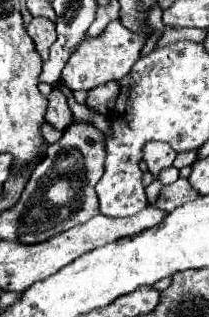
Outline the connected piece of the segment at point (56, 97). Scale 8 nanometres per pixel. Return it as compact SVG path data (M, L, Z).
M60 81L60 87L52 89L52 93L48 95L48 109L46 109L46 121L60 131L64 131L72 121L72 111L68 107L62 87L64 87L64 83Z

